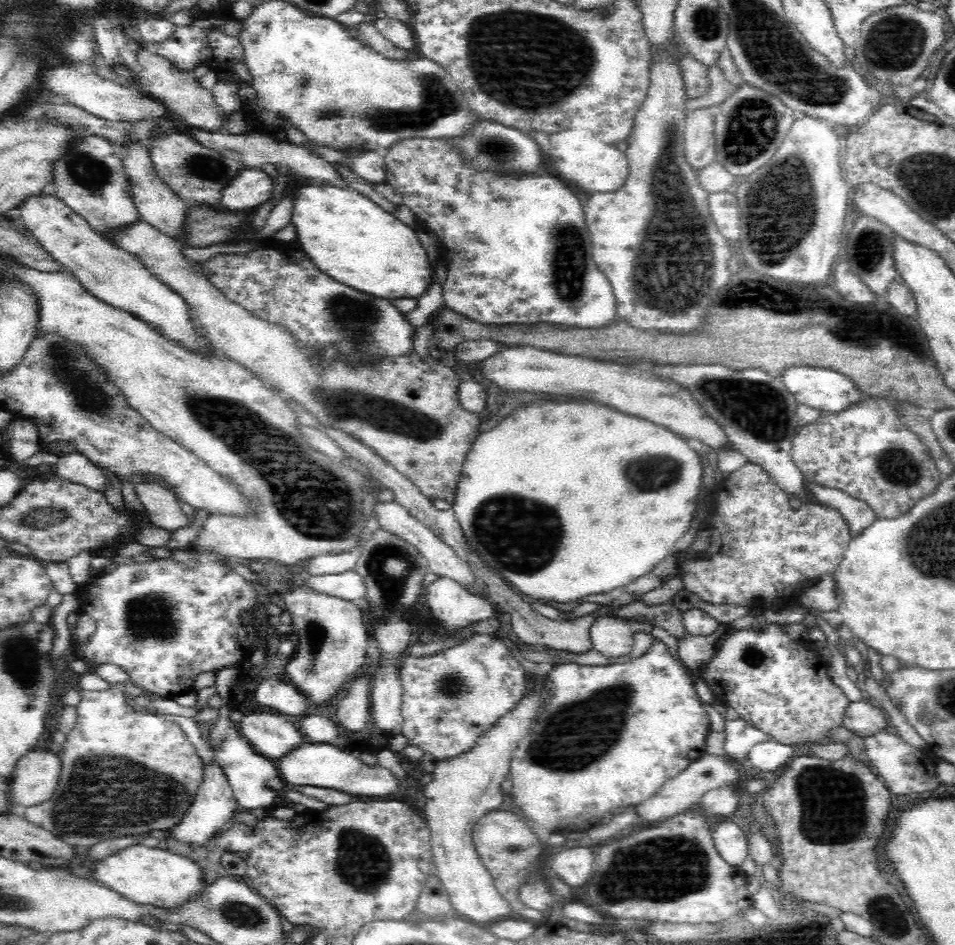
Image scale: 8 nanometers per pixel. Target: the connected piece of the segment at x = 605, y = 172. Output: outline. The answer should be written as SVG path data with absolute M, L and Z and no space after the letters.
M562 130L560 134L550 136L550 156L554 162L554 168L568 176L568 180L574 180L578 186L590 190L590 192L610 192L624 186L629 176L629 162L624 153L612 144L604 141L599 134L590 134L588 130Z

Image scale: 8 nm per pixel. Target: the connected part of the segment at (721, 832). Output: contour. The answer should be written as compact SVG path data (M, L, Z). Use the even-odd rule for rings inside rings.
M734 822L717 824L717 829L714 830L714 849L720 853L726 863L741 866L749 856L747 838L742 824Z

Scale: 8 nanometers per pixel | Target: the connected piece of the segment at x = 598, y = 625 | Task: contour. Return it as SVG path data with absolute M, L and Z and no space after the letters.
M604 616L598 617L590 627L590 637L594 650L597 650L600 654L608 658L616 658L618 656L624 656L631 651L635 641L634 637L640 630L641 626L638 621Z

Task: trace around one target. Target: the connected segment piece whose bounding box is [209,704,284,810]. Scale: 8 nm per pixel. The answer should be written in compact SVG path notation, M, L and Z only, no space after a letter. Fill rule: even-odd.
M223 704L219 708L214 728L209 731L209 742L212 744L215 761L220 763L226 778L232 787L234 798L240 809L271 808L278 793L282 792L284 782L280 777L276 761L257 753L252 745L234 728L229 714L231 706Z

